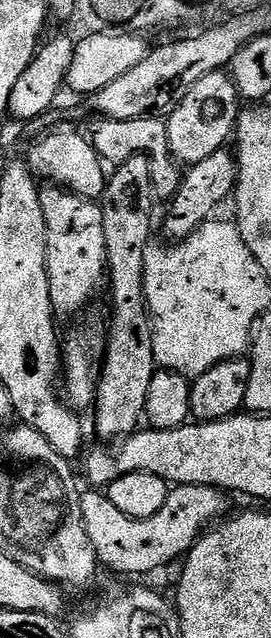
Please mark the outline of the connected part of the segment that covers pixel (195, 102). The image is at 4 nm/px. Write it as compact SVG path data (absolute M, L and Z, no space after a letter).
M217 71L195 84L176 110L168 115L168 146L174 159L185 166L205 160L215 151L222 149L232 130L236 127L237 115L241 110L241 97L232 77L226 71Z

